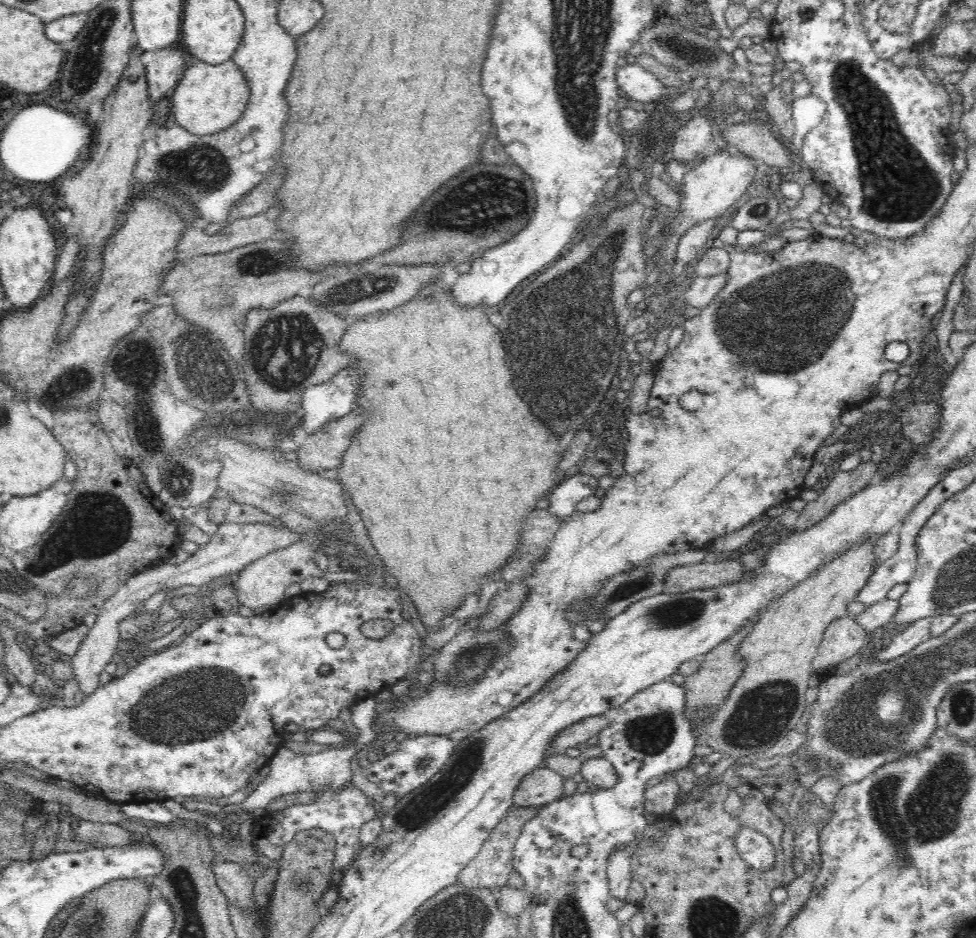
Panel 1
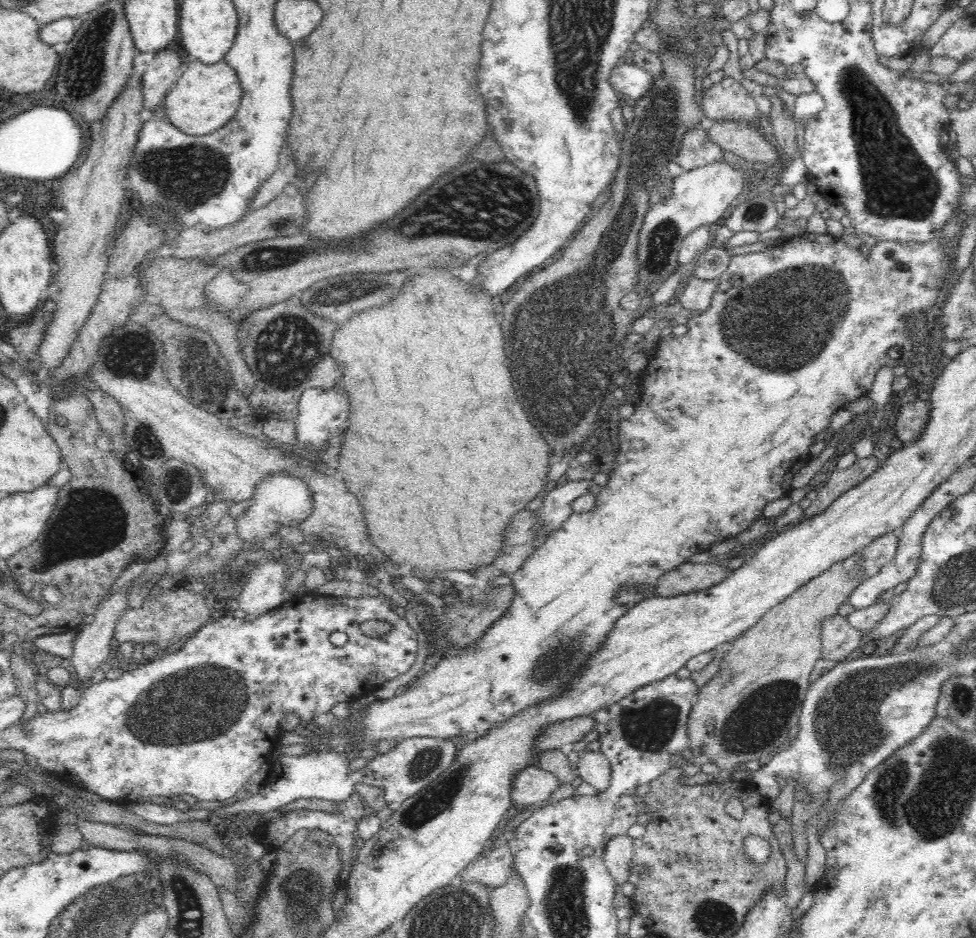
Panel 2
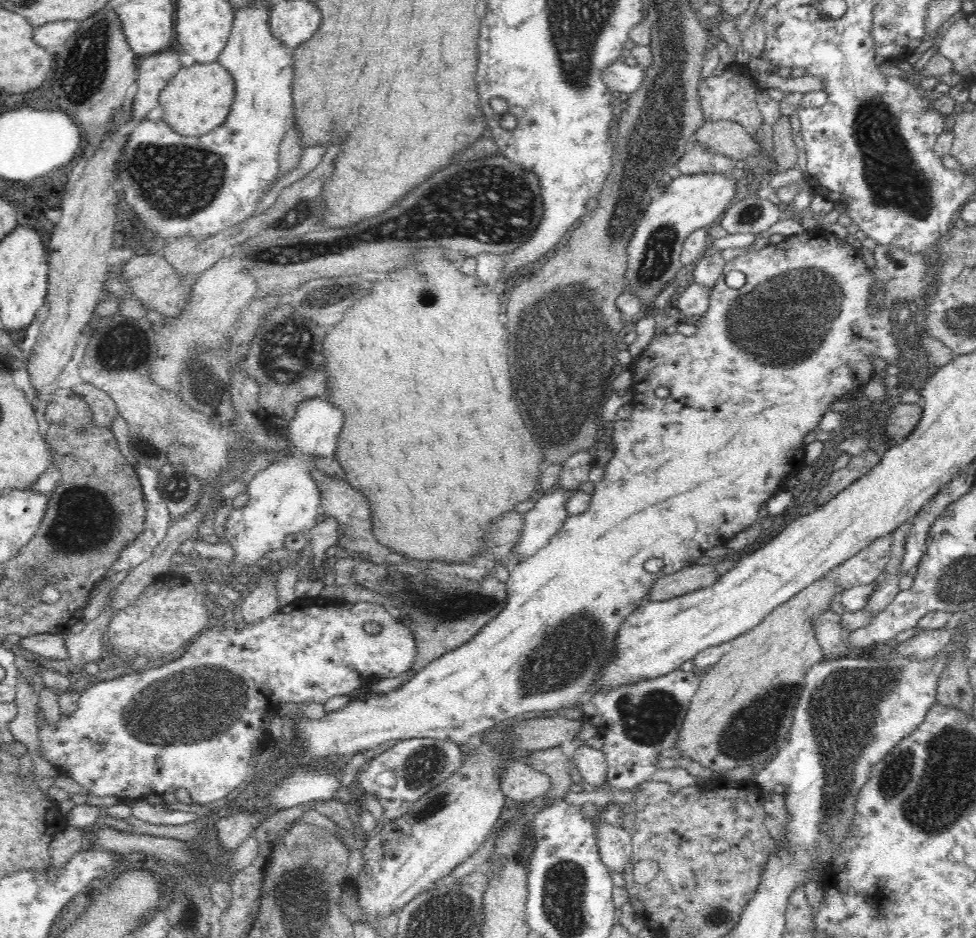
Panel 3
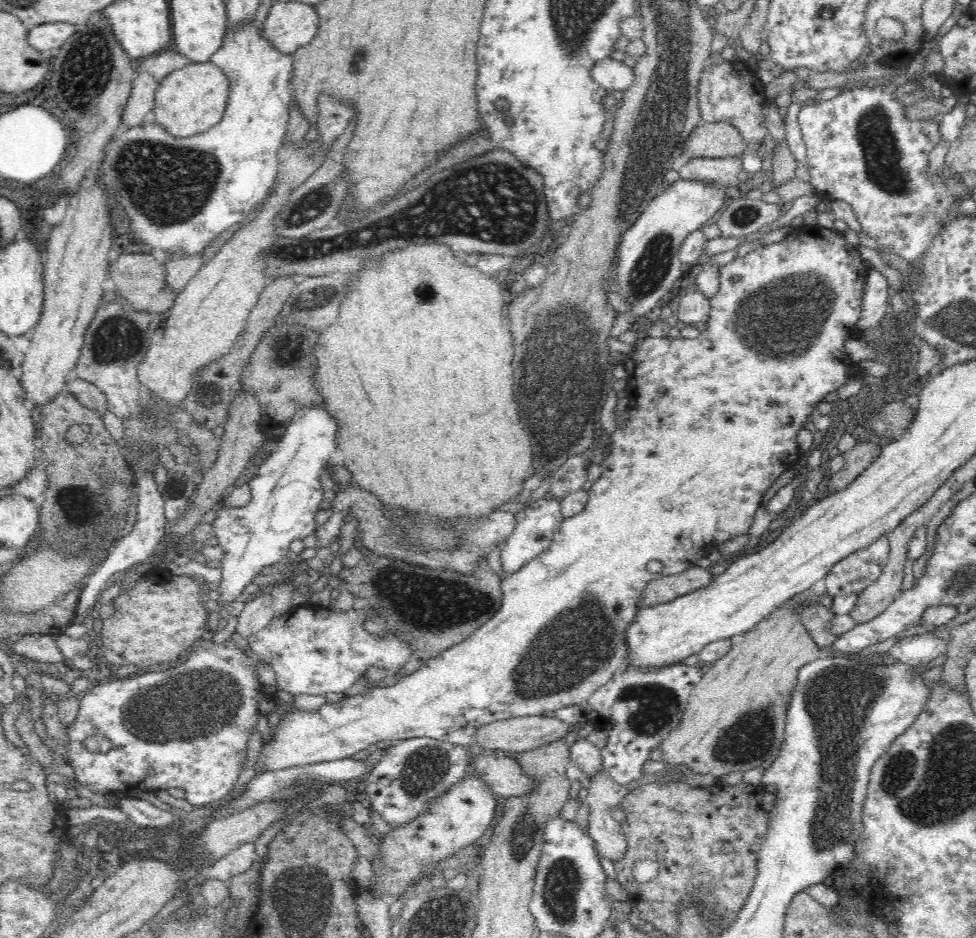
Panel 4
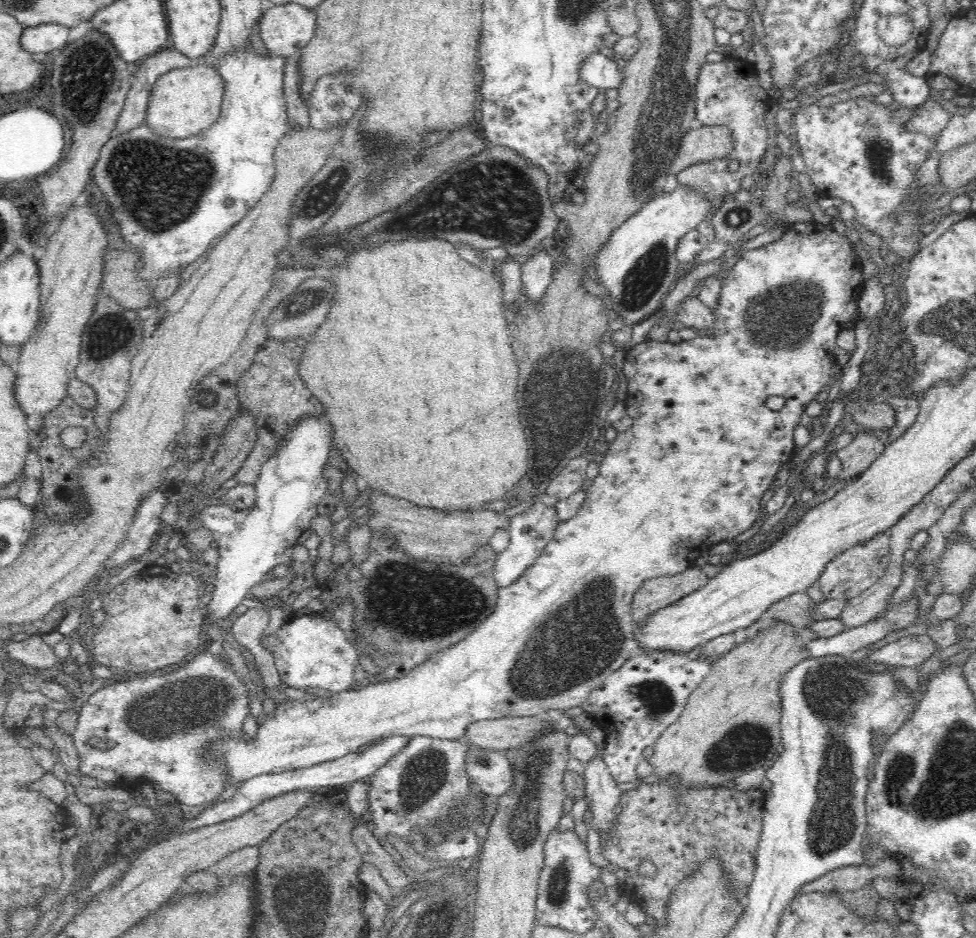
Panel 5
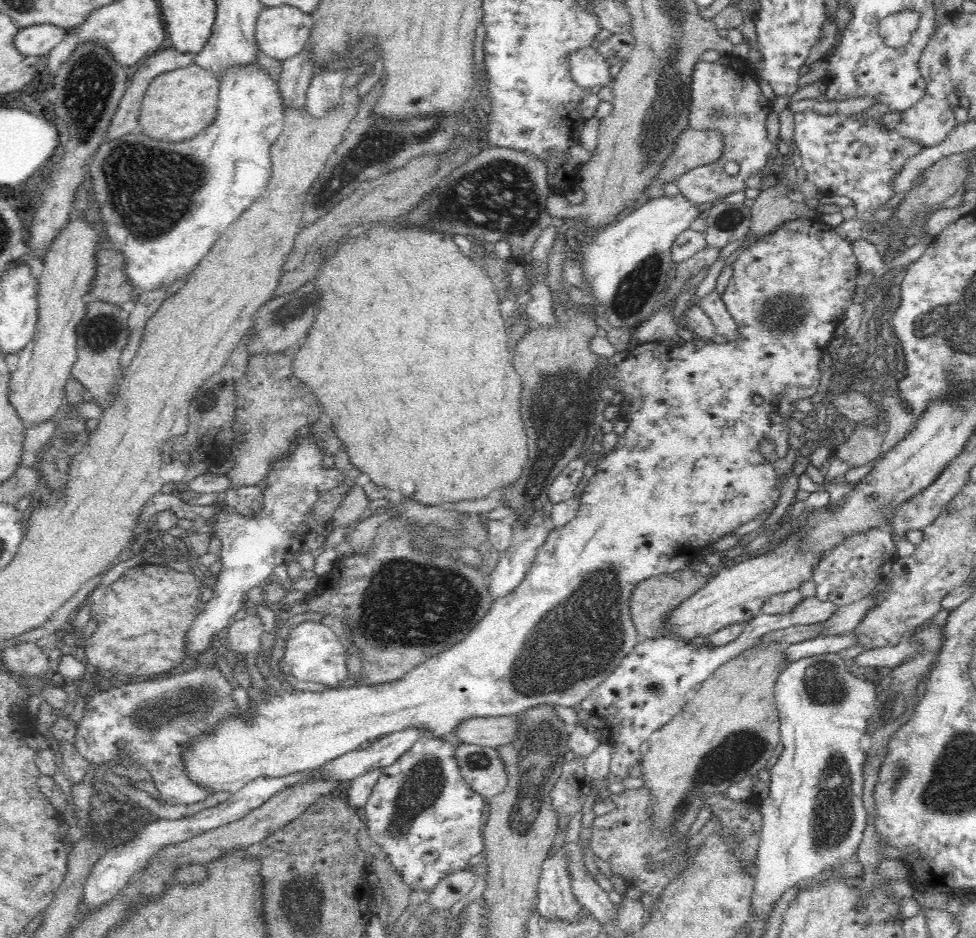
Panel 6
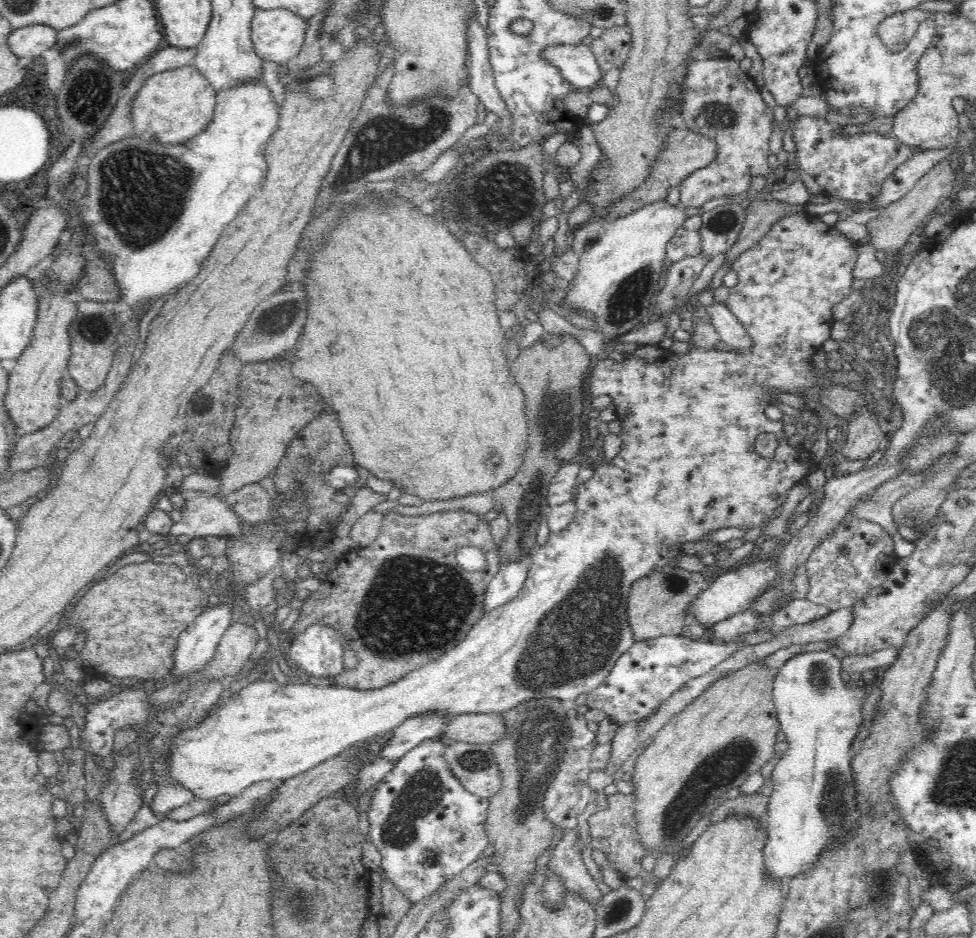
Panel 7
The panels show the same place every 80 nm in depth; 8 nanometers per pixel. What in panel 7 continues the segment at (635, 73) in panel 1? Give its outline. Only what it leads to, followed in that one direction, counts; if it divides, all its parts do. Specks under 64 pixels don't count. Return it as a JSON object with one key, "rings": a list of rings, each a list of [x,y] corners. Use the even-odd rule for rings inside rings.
{"rings":[[[550,46],[541,50],[541,57],[549,60],[579,90],[589,91],[602,84],[604,72],[589,46]]]}

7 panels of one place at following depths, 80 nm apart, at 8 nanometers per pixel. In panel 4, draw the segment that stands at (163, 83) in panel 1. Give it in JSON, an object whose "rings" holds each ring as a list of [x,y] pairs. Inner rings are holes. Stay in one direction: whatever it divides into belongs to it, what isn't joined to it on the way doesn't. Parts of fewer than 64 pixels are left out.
{"rings":[[[162,50],[160,53],[144,57],[135,70],[137,75],[121,122],[134,127],[149,120],[155,103],[155,92],[162,79],[187,64],[187,56],[175,51]]]}

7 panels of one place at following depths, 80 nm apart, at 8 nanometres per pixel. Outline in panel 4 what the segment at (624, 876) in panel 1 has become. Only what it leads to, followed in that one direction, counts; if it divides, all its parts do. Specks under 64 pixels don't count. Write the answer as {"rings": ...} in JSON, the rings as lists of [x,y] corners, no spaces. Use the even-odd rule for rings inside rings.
{"rings":[[[602,769],[597,770],[589,780],[588,795],[584,802],[590,807],[589,811],[589,835],[594,840],[596,848],[602,858],[612,862],[618,862],[626,856],[627,840],[622,832],[621,824],[612,817],[614,806],[620,805],[628,792],[625,787],[614,782]]]}

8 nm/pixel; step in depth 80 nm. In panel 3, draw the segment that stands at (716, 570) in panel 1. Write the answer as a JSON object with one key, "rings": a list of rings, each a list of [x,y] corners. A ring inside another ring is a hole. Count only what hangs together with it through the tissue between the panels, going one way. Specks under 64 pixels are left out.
{"rings":[[[694,562],[688,568],[674,574],[663,575],[650,587],[647,600],[670,600],[671,597],[682,596],[694,592],[695,589],[706,588],[720,578],[714,567],[715,563],[700,565]]]}

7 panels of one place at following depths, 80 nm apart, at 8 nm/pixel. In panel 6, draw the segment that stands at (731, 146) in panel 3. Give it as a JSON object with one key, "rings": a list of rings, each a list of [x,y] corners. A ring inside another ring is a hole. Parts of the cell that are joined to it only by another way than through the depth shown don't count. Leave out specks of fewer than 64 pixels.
{"rings":[[[688,126],[677,138],[670,156],[658,176],[645,188],[647,201],[664,195],[664,186],[676,183],[694,168],[716,162],[723,153],[723,136],[719,130],[694,130]]]}

